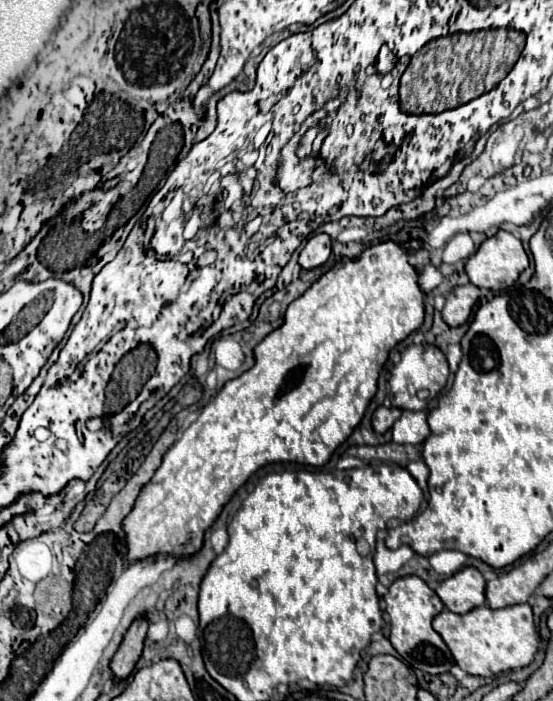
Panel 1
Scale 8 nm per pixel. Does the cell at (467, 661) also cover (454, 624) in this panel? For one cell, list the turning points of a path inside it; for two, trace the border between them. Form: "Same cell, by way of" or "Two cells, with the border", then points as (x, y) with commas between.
Same cell, by way of (467, 640)

